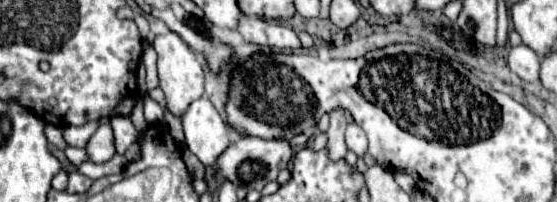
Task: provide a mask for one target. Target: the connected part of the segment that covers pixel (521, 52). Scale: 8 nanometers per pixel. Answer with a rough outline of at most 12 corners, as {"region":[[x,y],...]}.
{"region":[[526,45],[512,47],[508,67],[524,81],[538,81],[540,57]]}

